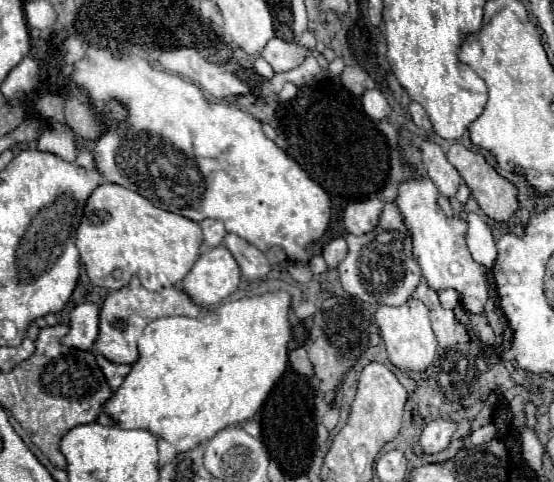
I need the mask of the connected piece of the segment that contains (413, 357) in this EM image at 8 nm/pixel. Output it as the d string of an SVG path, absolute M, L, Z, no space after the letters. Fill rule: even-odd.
M407 300L403 306L379 306L375 312L375 320L379 326L379 334L385 342L389 360L403 370L427 370L429 364L435 358L437 352L437 340L435 334L431 330L431 322L429 322L429 310L421 300Z

